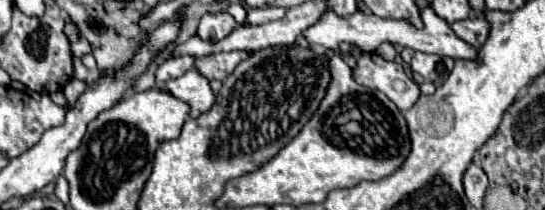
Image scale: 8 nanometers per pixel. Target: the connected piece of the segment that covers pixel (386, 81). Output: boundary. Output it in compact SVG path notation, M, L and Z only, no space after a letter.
M366 53L362 59L358 59L354 79L360 85L382 91L390 101L396 103L400 111L408 111L420 97L418 85L404 73L400 63L384 61L374 53Z

